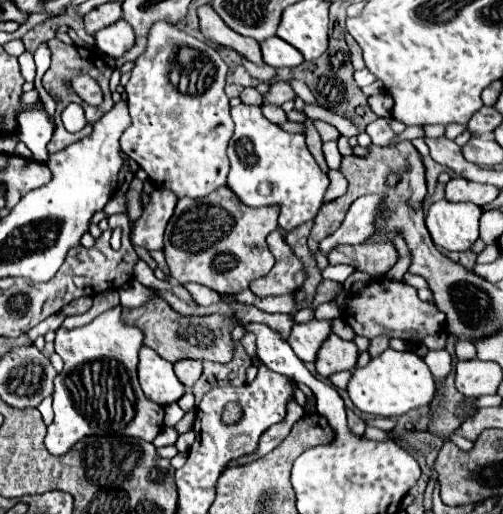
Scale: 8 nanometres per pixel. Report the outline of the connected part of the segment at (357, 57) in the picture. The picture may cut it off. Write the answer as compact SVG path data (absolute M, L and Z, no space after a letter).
M346 34L346 42L348 42L348 48L350 48L350 52L352 52L352 66L354 66L354 70L364 70L366 64L364 64L362 50L360 50L358 42L356 42L350 34Z

